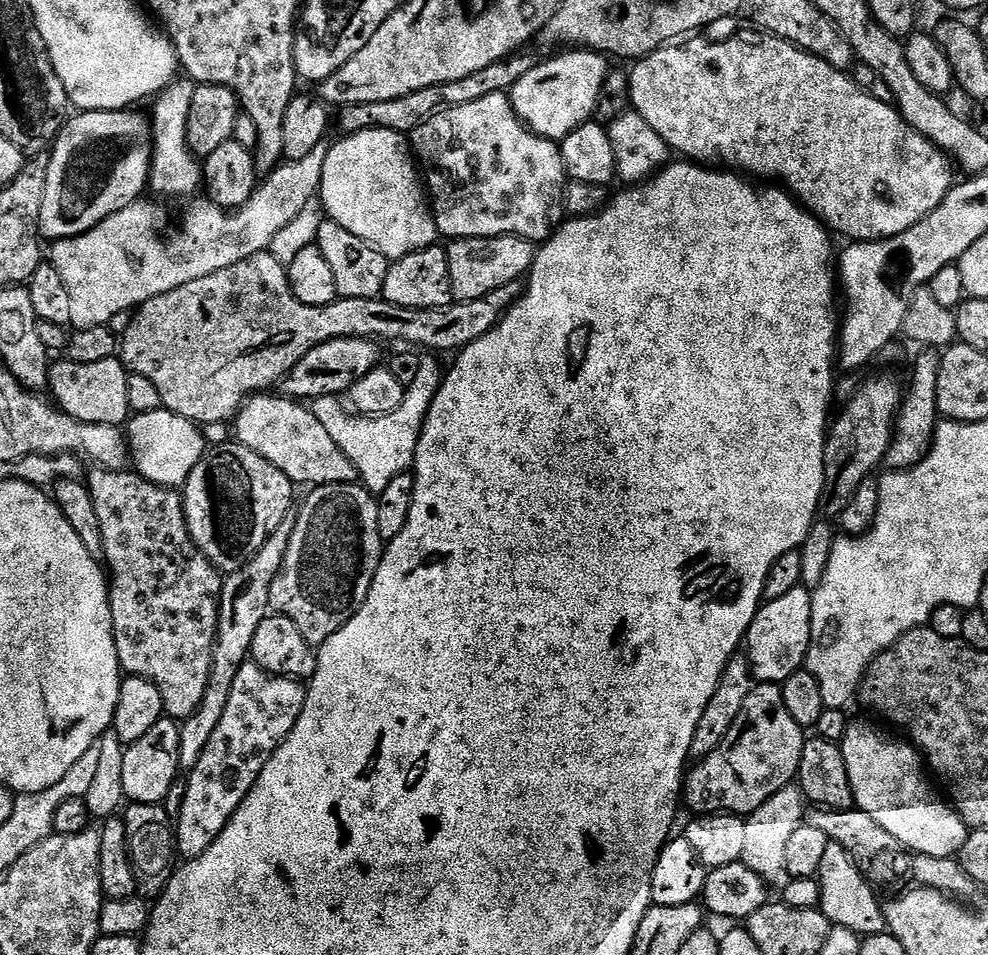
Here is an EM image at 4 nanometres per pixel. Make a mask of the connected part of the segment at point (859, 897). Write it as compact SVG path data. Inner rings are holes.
M829 842L826 846L818 879L820 881L819 911L824 913L829 925L854 930L862 938L888 931L885 905L882 900L880 904L875 890L872 889L875 887L868 877L860 873L850 854L846 854L846 850L842 850L840 844Z

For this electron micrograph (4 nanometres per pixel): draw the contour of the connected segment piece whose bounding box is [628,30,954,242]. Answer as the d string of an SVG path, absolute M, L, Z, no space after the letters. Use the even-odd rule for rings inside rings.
M747 31L741 36L732 36L729 40L688 38L683 42L669 44L666 48L659 48L657 52L652 52L649 56L640 57L631 65L628 72L628 98L631 111L646 118L649 126L662 137L662 142L666 142L673 153L681 152L684 155L681 157L692 162L699 162L704 166L723 166L725 169L739 170L741 173L751 174L756 178L767 178L769 181L779 182L817 220L827 225L833 233L841 232L842 235L849 236L847 239L852 242L894 238L910 230L910 226L918 226L922 218L926 218L940 205L942 198L946 198L946 194L954 183L953 165L949 157L941 152L932 141L927 140L918 130L911 128L892 104L882 102L878 98L870 98L870 94L863 92L848 72L839 72L822 57L803 52L801 48L795 48L790 42L777 36L769 36L766 32Z

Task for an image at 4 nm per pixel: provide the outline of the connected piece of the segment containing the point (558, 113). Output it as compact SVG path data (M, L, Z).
M564 50L561 56L553 60L541 59L530 70L530 74L522 74L518 82L510 89L512 108L516 116L534 134L544 136L548 140L557 142L565 140L571 132L578 130L578 126L589 123L596 115L596 107L602 94L602 86L606 82L610 71L609 57L591 50Z

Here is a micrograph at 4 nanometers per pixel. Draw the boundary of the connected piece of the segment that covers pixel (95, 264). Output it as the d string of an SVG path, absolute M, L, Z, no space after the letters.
M327 143L319 144L318 146L314 146L314 150L310 154L306 154L306 158L298 158L297 160L285 160L284 163L278 165L276 169L274 169L273 172L267 173L263 177L262 183L257 187L256 192L253 194L253 196L250 198L250 202L246 202L243 206L240 208L237 208L235 210L229 210L227 208L219 208L216 204L212 203L211 200L207 198L200 198L197 199L195 202L197 204L192 204L188 208L188 213L184 216L184 221L180 224L180 229L176 232L176 244L168 245L166 241L164 241L164 231L168 228L168 216L166 213L163 212L162 209L159 208L158 205L155 204L157 201L155 199L148 200L149 198L141 198L138 200L135 200L130 206L126 206L126 210L118 210L118 214L110 214L110 218L106 218L102 222L98 222L98 226L94 226L90 230L86 230L82 234L78 234L77 236L71 236L70 238L66 238L65 240L57 240L55 243L51 245L50 248L50 263L52 263L56 269L58 270L58 274L62 274L62 280L66 282L66 288L70 290L70 302L72 304L72 313L70 313L70 318L72 319L71 327L73 329L79 330L82 328L93 328L94 326L108 326L111 325L112 319L114 318L114 314L122 314L123 312L132 312L133 310L140 307L140 305L145 304L147 300L150 298L154 298L158 294L170 294L170 290L174 290L178 286L186 286L186 282L194 282L194 278L206 278L206 274L218 274L218 270L226 270L226 266L234 266L234 262L242 262L242 258L250 258L254 254L258 254L259 252L266 252L271 249L272 243L274 242L274 238L278 234L278 230L283 230L284 227L290 226L290 222L294 222L294 218L298 218L298 214L302 214L302 210L306 208L306 206L310 203L313 203L317 199L318 193L320 191L320 183L322 182L322 166L326 162L326 154L328 153L329 145Z

